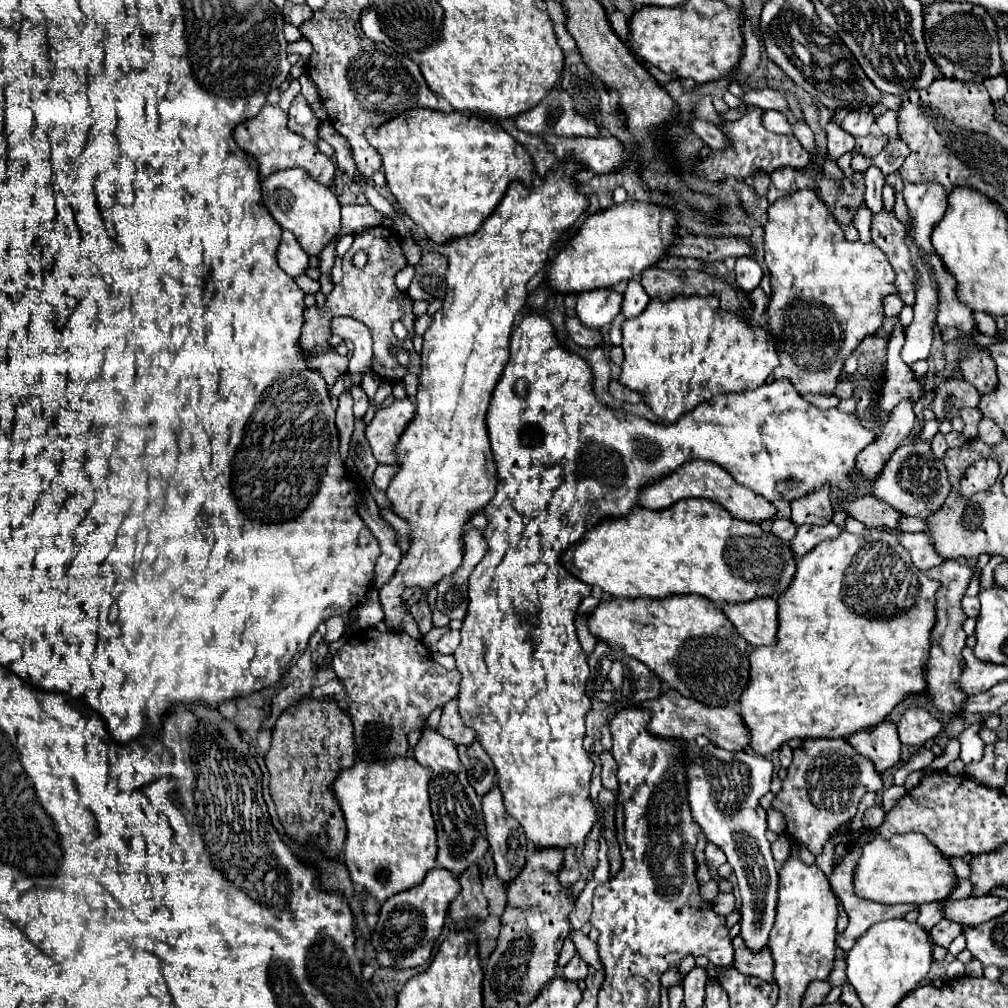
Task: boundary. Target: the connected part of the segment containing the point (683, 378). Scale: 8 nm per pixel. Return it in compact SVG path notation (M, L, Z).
M675 296L675 300L651 298L645 312L625 320L625 362L619 382L645 396L645 404L667 424L675 424L697 404L715 394L755 390L779 366L771 332L753 326L749 316L719 312L717 296Z

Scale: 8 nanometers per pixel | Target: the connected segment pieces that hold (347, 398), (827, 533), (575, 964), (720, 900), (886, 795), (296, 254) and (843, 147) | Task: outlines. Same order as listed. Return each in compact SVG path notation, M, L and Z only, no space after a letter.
M343 392L339 396L339 408L337 408L337 430L339 430L339 452L343 458L347 458L349 442L353 434L353 398L349 392Z
M829 522L827 526L809 526L809 524L803 524L799 526L797 530L797 536L793 538L791 542L791 548L795 552L795 558L801 558L805 556L811 548L815 548L815 544L827 540L827 538L835 538L839 536L839 526Z
M575 954L575 956L571 958L571 962L563 968L563 976L565 976L567 980L577 982L577 980L581 980L581 978L587 976L587 968L589 968L589 966L583 962L583 958L581 958L579 954Z
M719 894L717 900L715 900L715 904L713 904L713 910L715 910L717 914L721 914L721 916L731 914L733 908L735 908L735 898L733 898L733 894Z
M890 787L882 794L883 808L888 813L895 804L907 793L904 787Z
M287 230L283 232L283 238L281 238L281 244L279 244L279 250L277 250L277 260L279 260L279 266L291 278L305 274L305 270L309 268L307 252L303 252L303 248L299 248L299 242Z
M835 118L829 120L825 132L827 132L827 152L833 160L837 160L841 154L851 152L855 148L855 138L843 132L843 128L839 128L839 122Z

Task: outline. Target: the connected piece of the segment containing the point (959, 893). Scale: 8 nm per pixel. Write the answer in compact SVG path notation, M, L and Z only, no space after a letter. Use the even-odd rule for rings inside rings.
M959 880L955 892L949 896L949 900L959 900L959 898L969 898L973 892L973 884L969 880Z

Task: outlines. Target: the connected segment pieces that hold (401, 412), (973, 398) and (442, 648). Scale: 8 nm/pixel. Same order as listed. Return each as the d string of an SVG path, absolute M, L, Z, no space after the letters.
M393 400L389 406L379 408L375 418L367 424L367 440L379 464L395 464L395 444L415 418L415 404L411 400Z
M951 378L935 390L931 410L935 412L937 420L951 420L965 406L977 408L979 400L981 400L981 394L971 384L959 378Z
M457 630L447 632L447 634L441 636L441 640L437 642L437 650L439 650L441 654L453 654L453 652L457 650L457 646L459 646L459 632L457 632Z

